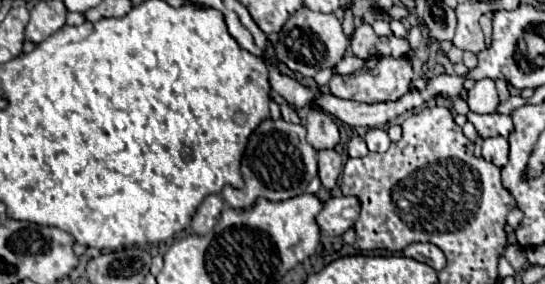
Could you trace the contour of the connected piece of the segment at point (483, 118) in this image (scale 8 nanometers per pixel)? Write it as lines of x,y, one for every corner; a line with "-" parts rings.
469,111
467,119
475,125
477,133
487,139
487,137
509,137
513,133
513,119
511,115
501,115
501,113
489,113
489,115
479,115

